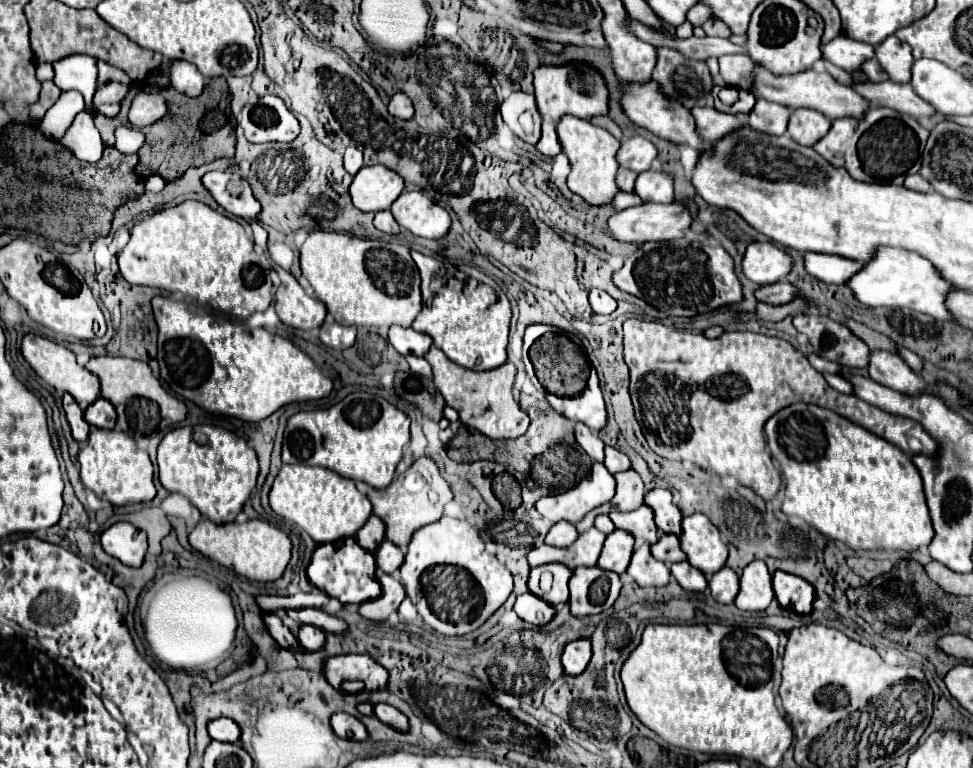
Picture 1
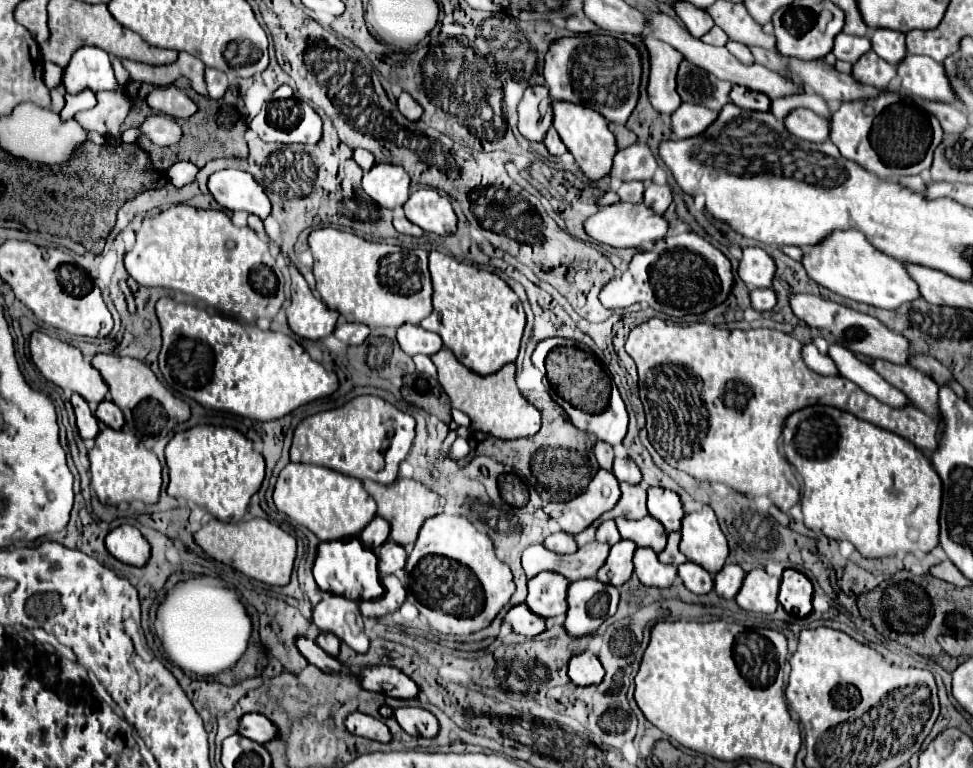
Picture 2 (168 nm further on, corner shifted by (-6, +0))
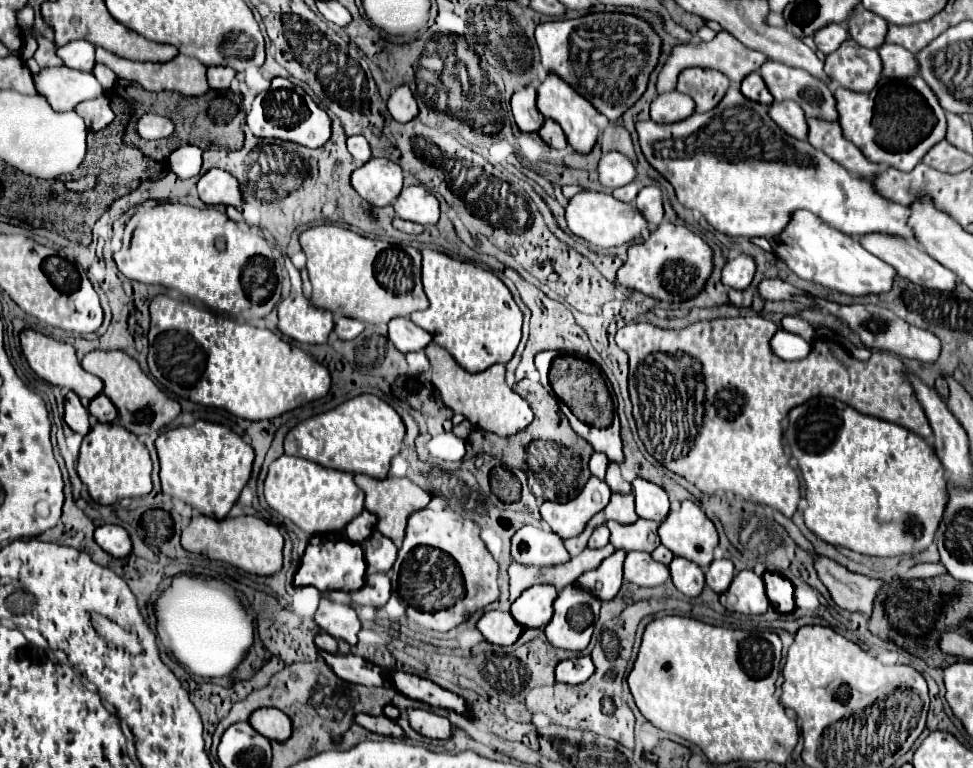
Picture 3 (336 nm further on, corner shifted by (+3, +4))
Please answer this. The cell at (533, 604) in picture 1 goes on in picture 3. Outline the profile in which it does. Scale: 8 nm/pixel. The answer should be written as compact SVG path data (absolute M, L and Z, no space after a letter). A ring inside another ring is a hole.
M488 611L478 621L480 633L496 645L512 645L524 631L520 623L512 619L512 615L506 611Z

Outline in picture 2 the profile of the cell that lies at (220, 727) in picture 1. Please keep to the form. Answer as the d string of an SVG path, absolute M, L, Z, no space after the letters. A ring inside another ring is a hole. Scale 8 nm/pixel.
M251 713L251 715L245 715L241 719L241 725L239 725L239 733L243 737L249 737L257 743L267 743L271 739L275 739L279 735L279 729L273 721L269 721L265 715L261 713Z

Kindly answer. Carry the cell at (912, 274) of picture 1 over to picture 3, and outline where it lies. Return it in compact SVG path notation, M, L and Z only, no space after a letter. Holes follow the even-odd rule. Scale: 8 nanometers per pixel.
M796 211L788 227L770 239L774 253L802 279L824 285L846 295L882 295L890 291L896 271L868 253L858 239L830 227L810 211Z

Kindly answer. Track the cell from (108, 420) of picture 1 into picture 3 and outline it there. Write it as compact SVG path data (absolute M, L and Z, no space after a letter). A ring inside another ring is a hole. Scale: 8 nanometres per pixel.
M98 395L90 401L88 411L100 421L100 423L114 423L116 421L116 407L112 405L112 401L106 395Z

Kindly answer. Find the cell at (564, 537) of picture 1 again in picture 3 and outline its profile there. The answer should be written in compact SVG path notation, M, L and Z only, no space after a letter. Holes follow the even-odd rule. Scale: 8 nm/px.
M532 525L522 527L512 537L512 557L520 563L538 567L552 567L570 559L564 541L556 533Z

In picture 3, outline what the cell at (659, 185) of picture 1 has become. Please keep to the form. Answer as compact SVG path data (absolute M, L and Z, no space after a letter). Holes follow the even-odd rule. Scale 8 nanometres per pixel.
M644 187L640 189L638 197L636 197L636 205L640 209L640 213L644 215L644 219L650 223L650 225L658 225L662 215L664 215L664 209L662 209L662 193L658 187Z

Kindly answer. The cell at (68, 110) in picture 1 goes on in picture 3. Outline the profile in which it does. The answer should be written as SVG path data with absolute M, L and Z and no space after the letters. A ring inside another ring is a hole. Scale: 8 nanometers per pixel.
M68 67L42 69L34 83L38 93L46 97L54 111L70 111L78 103L94 99L102 93L102 85L96 81L92 73Z

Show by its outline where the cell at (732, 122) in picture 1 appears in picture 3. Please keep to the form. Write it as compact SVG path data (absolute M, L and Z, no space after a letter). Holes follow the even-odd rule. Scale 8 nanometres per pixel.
M678 91L658 95L650 105L650 117L656 123L676 123L680 119L688 119L692 113L694 113L694 99Z

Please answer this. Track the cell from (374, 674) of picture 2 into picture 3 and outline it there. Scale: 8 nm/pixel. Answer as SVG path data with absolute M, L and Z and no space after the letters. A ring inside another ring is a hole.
M390 671L390 675L394 675L394 689L400 691L402 695L430 703L434 707L446 707L446 709L454 709L456 713L468 715L468 707L464 699L438 687L436 683L404 671Z

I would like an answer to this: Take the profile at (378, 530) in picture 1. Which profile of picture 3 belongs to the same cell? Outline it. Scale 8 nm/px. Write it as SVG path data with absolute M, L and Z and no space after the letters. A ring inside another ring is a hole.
M362 511L356 519L352 519L350 525L346 525L346 537L354 543L362 543L372 535L376 523L378 523L376 515L372 515L370 511Z

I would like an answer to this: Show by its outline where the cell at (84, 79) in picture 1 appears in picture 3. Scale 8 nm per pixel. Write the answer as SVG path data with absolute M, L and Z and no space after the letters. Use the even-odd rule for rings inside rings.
M70 41L68 45L58 49L58 57L64 61L66 67L78 69L78 71L92 71L96 65L94 57L94 45L86 41Z

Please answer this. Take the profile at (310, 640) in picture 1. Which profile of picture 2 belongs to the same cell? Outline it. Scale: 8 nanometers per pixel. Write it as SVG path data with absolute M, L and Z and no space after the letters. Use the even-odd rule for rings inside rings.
M321 633L319 637L317 637L317 645L323 649L323 651L327 651L329 655L339 655L339 639L335 637L335 635L331 635L331 633Z

